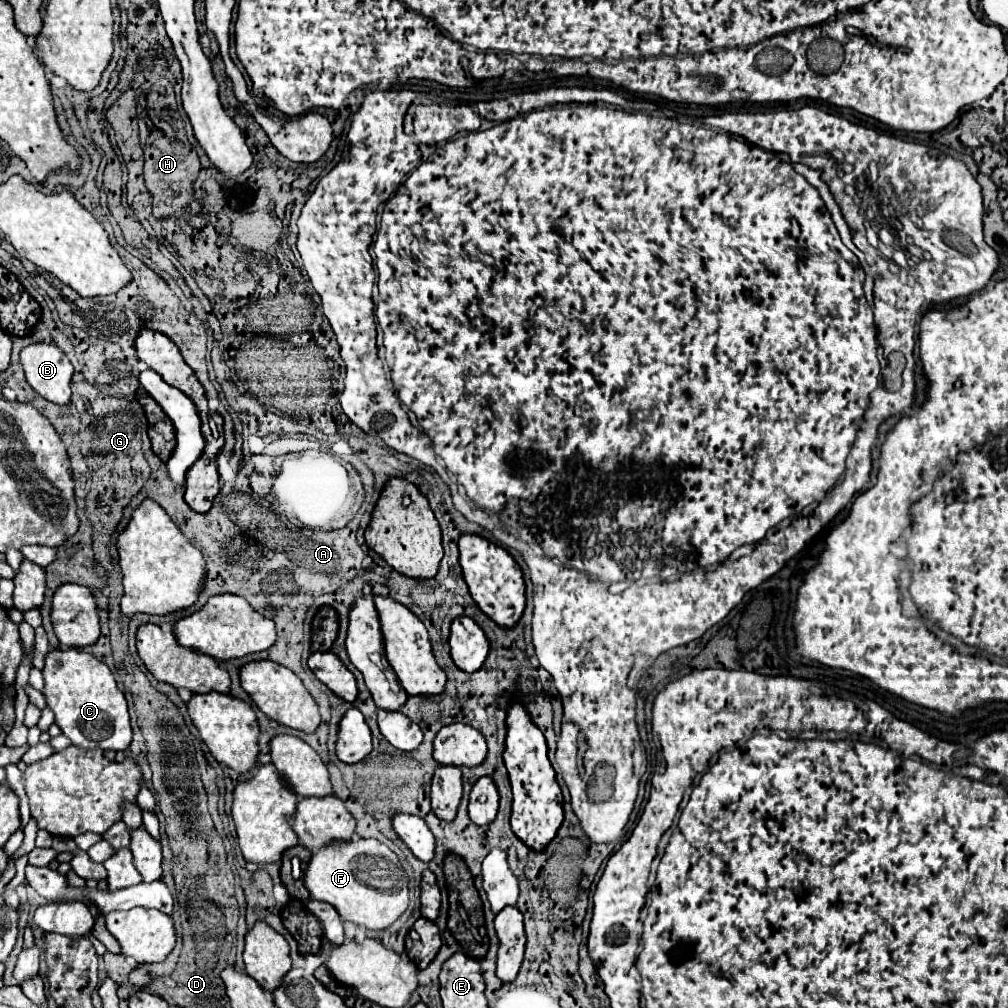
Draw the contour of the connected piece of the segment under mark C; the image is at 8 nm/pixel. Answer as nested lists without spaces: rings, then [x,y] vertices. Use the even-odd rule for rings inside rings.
[[[51,650],[45,658],[43,678],[43,696],[55,714],[55,724],[75,746],[115,752],[129,748],[133,732],[129,726],[127,700],[117,688],[117,682],[107,664],[83,650]]]

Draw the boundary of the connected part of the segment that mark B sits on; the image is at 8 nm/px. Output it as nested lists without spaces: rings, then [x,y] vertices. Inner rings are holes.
[[[31,344],[21,352],[27,382],[45,400],[55,404],[71,402],[73,366],[55,344]]]

